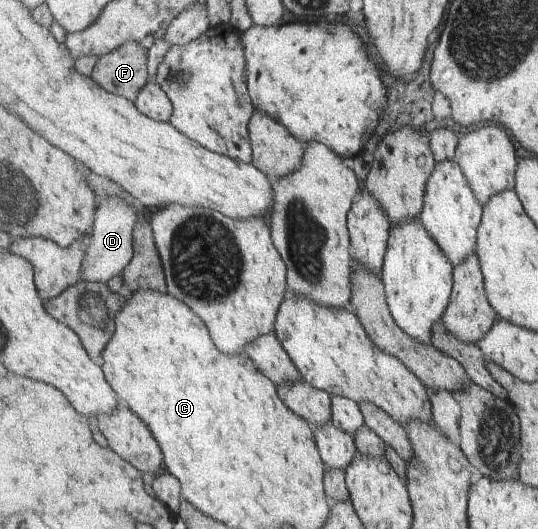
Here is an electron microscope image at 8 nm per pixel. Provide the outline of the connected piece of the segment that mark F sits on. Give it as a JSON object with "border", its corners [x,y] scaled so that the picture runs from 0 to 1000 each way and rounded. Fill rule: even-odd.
{"border":[[[238,78],[184,108],[171,146],[197,170],[251,193],[277,153],[277,95],[260,78]]]}

